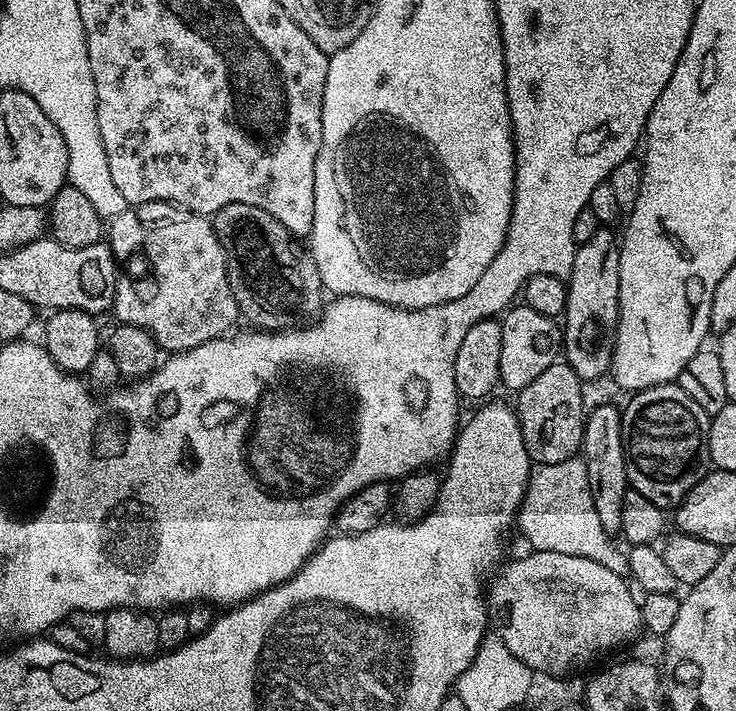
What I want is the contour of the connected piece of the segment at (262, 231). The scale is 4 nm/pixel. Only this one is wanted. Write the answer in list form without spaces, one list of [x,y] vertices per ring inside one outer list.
[[[231,204],[222,206],[211,217],[214,234],[218,234],[218,242],[222,242],[222,250],[228,263],[230,290],[240,308],[240,315],[256,330],[283,330],[299,325],[303,316],[312,318],[321,311],[322,301],[326,296],[324,284],[320,281],[318,266],[314,262],[311,251],[297,242],[292,233],[278,222],[278,218],[270,218],[266,210],[258,210],[258,206]]]

